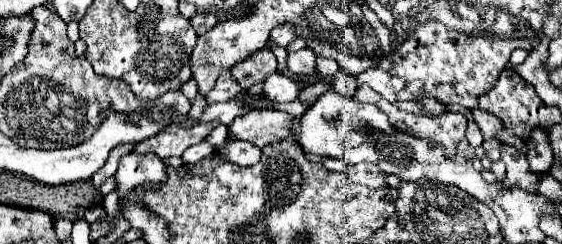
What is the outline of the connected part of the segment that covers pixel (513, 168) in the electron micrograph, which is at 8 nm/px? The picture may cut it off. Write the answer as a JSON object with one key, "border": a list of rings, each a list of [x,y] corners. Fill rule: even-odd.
{"border":[[[500,144],[500,150],[502,150],[502,162],[506,164],[506,178],[504,178],[502,186],[516,184],[524,190],[536,192],[536,184],[540,182],[540,178],[528,170],[526,156],[506,144]]]}

